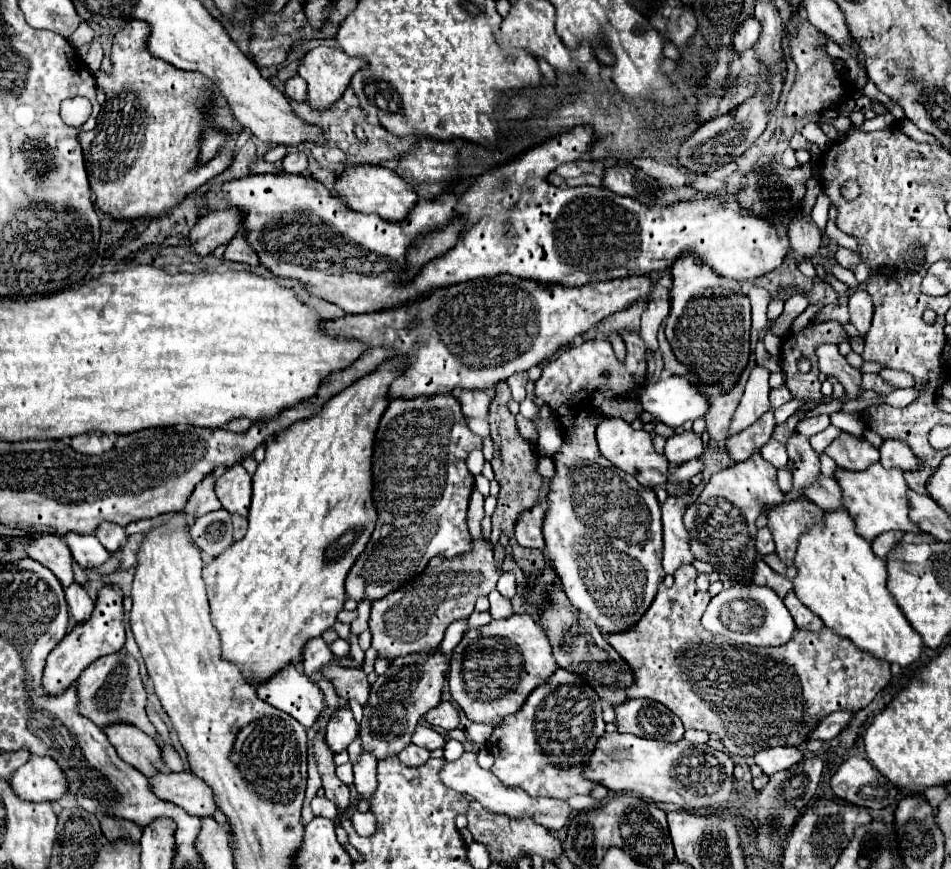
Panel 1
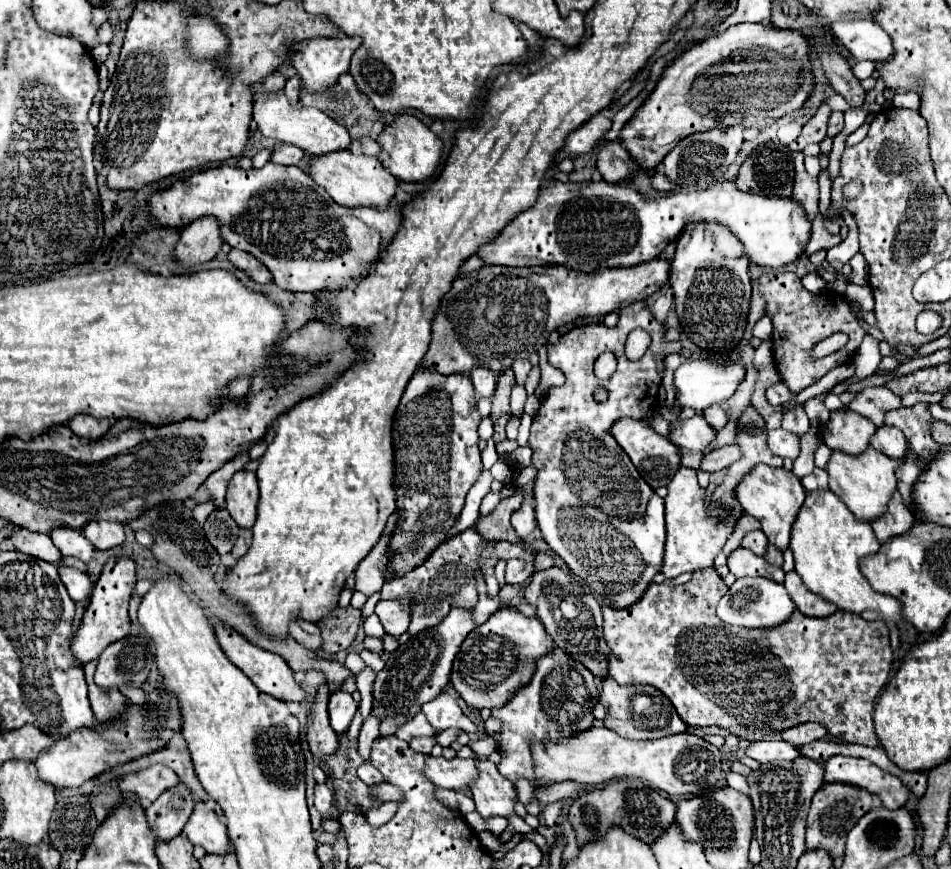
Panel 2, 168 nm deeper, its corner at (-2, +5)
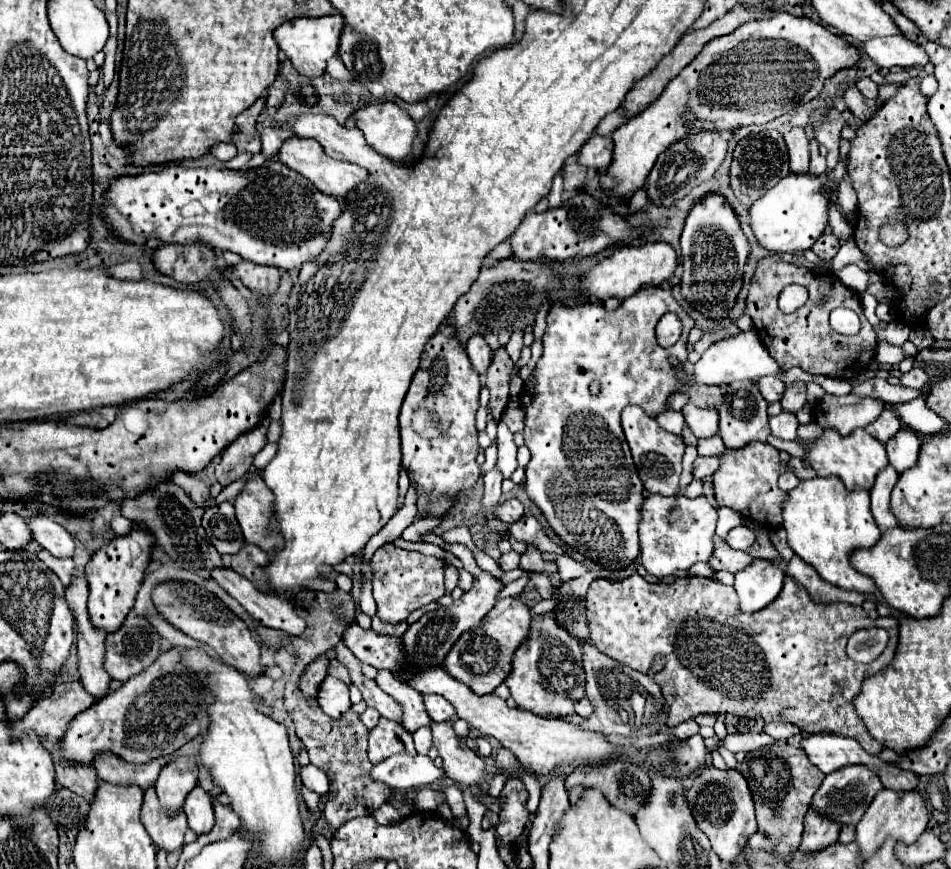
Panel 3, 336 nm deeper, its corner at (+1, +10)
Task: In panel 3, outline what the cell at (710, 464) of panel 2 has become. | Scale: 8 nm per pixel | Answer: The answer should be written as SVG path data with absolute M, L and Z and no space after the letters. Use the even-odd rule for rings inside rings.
M697 457L693 463L693 479L705 479L719 467L719 457Z

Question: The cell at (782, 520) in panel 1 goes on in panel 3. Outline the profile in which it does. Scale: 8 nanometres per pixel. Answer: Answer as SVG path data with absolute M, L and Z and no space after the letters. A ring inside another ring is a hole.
M751 441L741 449L725 449L721 455L721 465L713 473L713 491L719 507L729 507L743 517L751 517L765 527L781 525L781 505L787 497L785 491L777 487L779 479L779 451L769 443Z

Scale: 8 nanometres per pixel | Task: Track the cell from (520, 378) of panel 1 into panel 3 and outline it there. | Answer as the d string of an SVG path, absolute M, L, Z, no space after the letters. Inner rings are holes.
M519 331L511 333L511 339L509 339L509 343L505 345L505 349L507 349L509 357L513 359L513 363L517 363L517 361L519 361L519 353L521 353L521 349L523 349L523 333L519 333Z

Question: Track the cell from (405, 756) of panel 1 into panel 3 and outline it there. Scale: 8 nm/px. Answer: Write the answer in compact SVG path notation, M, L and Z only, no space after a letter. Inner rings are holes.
M421 727L417 733L413 733L413 739L415 739L417 753L427 755L427 751L431 749L431 733L429 733L429 727Z

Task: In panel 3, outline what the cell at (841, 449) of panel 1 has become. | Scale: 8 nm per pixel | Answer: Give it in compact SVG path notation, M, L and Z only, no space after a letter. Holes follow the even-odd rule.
M825 395L815 405L815 421L823 429L837 429L841 435L849 435L857 427L867 427L873 423L881 411L885 409L885 403L881 399L873 397L857 397L857 395Z

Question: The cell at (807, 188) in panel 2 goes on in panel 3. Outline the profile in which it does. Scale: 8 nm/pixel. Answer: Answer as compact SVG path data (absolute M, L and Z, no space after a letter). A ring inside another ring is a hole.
M791 127L789 131L783 133L787 149L789 149L789 159L791 159L791 171L793 173L805 173L809 169L809 141L805 137L803 127Z

